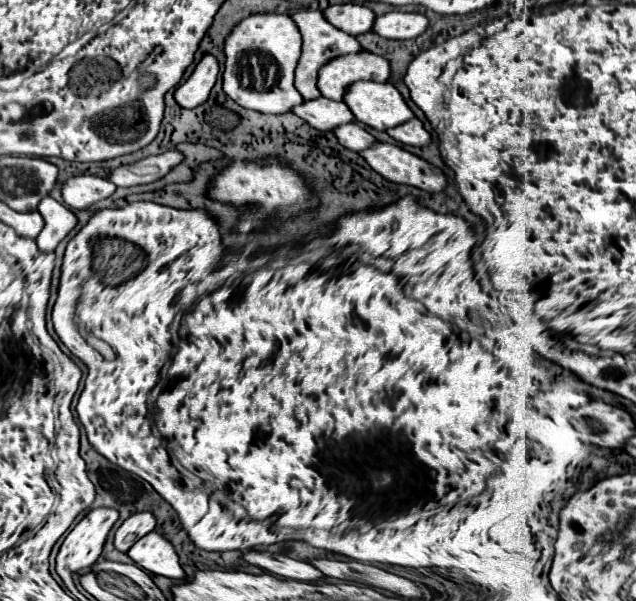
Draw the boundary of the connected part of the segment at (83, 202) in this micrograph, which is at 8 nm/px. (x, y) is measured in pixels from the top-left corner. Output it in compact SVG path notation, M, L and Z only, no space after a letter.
M74 176L62 186L62 196L68 208L82 210L90 208L96 202L110 198L116 192L116 186L110 180L100 176Z

